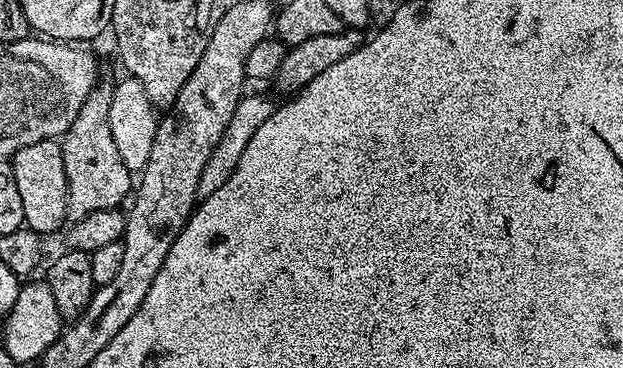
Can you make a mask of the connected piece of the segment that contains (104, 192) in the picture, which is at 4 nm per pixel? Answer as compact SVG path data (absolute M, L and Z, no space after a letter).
M98 83L87 102L83 102L75 122L71 122L65 135L60 137L63 170L67 174L67 217L70 221L82 220L87 214L95 214L95 210L121 208L134 187L134 177L127 170L123 158L119 158L115 138L111 138L109 107L112 97L113 84Z

